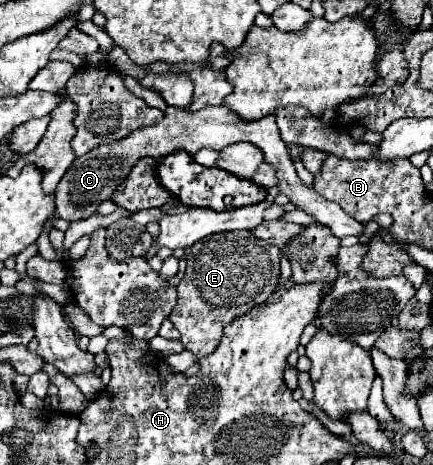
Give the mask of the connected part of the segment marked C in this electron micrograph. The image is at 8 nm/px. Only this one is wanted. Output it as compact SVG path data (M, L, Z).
M169 106L165 110L163 124L143 126L143 128L135 130L135 134L129 134L127 138L123 138L123 142L101 144L101 146L89 150L87 154L83 154L81 158L75 158L75 162L71 164L71 168L67 170L67 174L61 178L61 182L57 186L57 196L55 196L57 216L63 220L69 220L69 222L89 218L103 200L111 198L111 194L115 192L115 186L119 186L119 182L123 182L123 178L127 178L127 174L131 172L131 166L135 166L135 162L139 162L139 158L145 158L145 156L163 158L167 154L173 154L175 150L185 150L189 154L195 154L201 148L223 150L225 146L235 144L235 142L249 142L249 144L255 144L257 148L261 148L265 160L277 168L281 192L291 198L293 206L313 214L317 224L329 226L337 238L361 236L365 232L365 224L357 222L347 212L343 212L335 202L329 202L327 198L323 198L321 194L317 194L313 188L305 186L299 180L295 166L289 158L287 146L279 136L275 114L269 114L269 116L263 116L259 120L251 122L251 120L243 120L239 114L233 114L233 110L229 110L225 106L215 106L215 108L211 106L211 108L203 108L199 112L187 112L187 110Z

